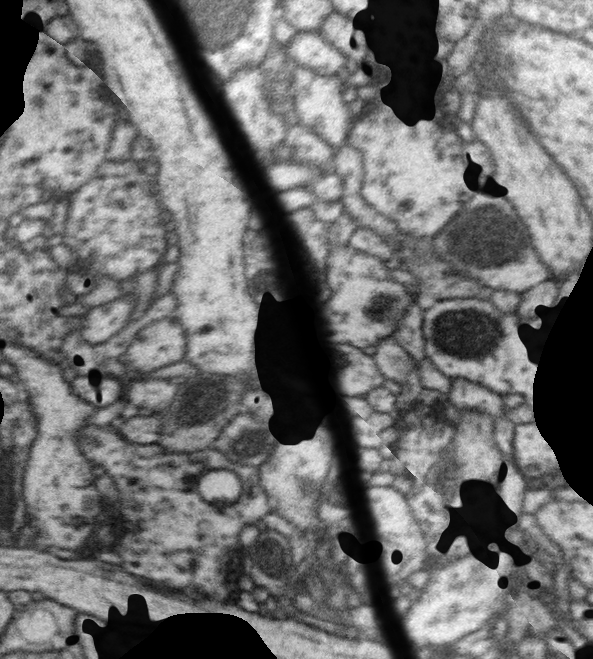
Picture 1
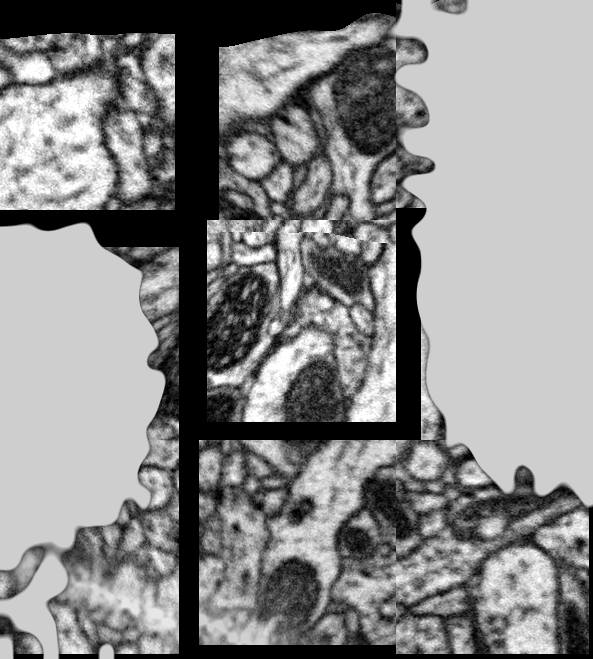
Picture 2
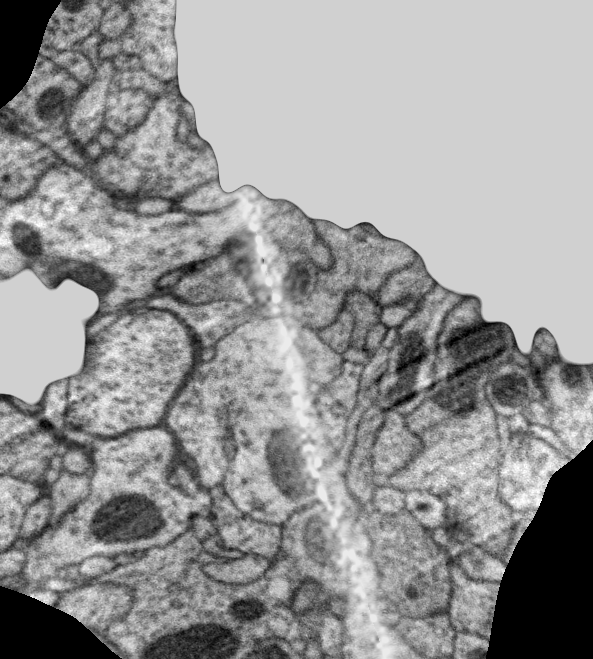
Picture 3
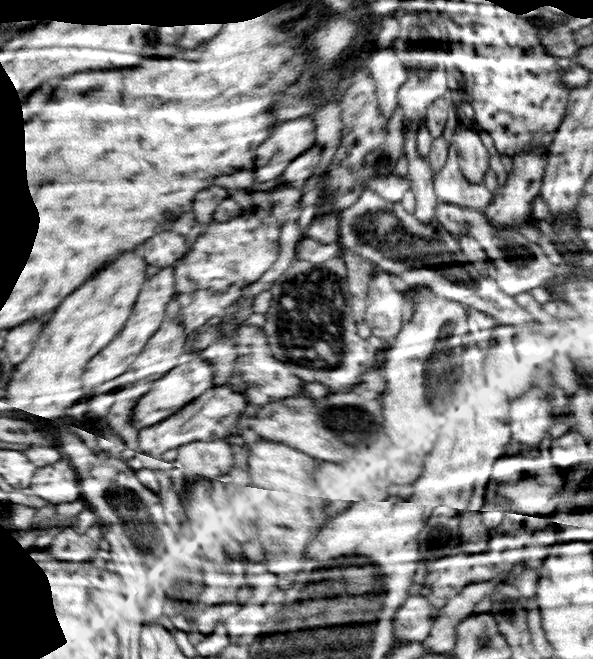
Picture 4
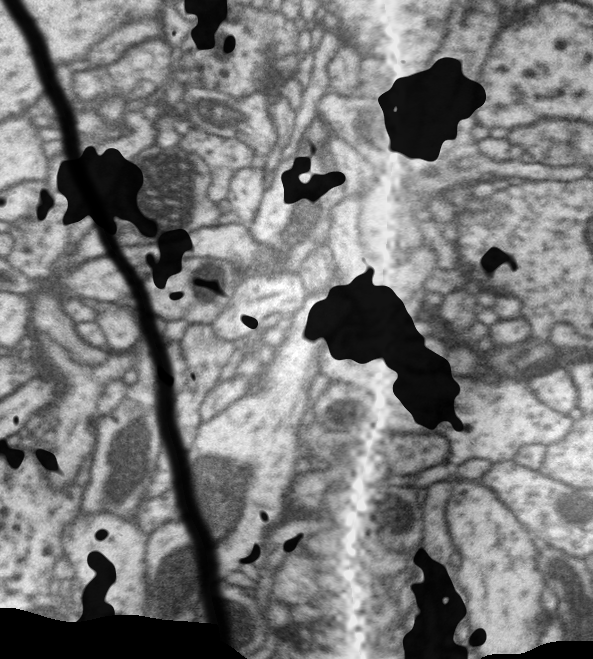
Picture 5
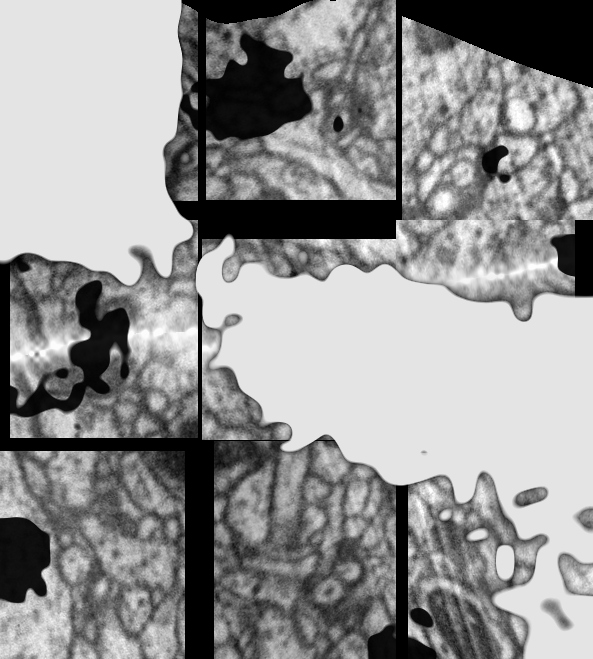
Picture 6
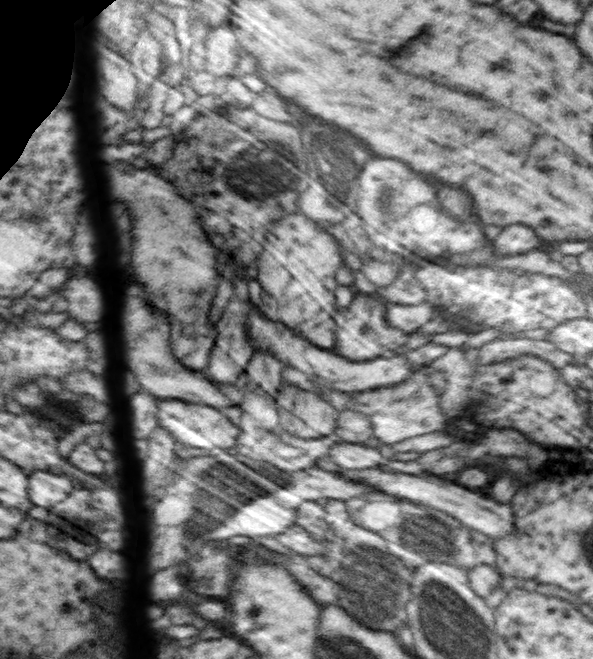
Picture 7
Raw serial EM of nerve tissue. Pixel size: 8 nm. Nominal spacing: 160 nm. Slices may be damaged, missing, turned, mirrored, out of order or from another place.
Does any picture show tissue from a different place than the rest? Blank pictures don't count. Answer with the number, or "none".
3

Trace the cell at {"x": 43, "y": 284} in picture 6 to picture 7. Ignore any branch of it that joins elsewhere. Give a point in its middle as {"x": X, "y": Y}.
{"x": 223, "y": 54}

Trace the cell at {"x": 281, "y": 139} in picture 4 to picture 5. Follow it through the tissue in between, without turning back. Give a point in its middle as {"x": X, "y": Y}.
{"x": 111, "y": 49}

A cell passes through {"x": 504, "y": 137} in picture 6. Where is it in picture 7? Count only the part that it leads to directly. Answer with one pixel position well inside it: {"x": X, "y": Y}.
{"x": 48, "y": 488}

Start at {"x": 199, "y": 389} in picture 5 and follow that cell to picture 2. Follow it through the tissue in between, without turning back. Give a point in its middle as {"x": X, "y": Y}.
{"x": 244, "y": 530}

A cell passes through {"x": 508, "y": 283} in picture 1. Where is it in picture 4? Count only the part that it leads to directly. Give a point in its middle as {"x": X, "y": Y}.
{"x": 114, "y": 358}

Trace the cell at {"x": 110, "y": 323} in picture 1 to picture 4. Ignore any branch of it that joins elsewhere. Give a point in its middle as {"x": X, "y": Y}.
{"x": 429, "y": 257}

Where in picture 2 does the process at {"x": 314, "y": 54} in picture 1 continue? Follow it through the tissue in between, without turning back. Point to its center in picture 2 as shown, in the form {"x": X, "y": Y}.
{"x": 275, "y": 189}

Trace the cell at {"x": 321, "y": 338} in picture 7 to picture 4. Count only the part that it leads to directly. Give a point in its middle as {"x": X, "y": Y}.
{"x": 359, "y": 273}

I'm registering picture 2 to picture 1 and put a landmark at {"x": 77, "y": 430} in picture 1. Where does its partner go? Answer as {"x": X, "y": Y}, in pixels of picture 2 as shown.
{"x": 499, "y": 505}

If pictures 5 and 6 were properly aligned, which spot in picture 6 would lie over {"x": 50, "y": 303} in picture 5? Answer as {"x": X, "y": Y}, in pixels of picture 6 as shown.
{"x": 292, "y": 615}

